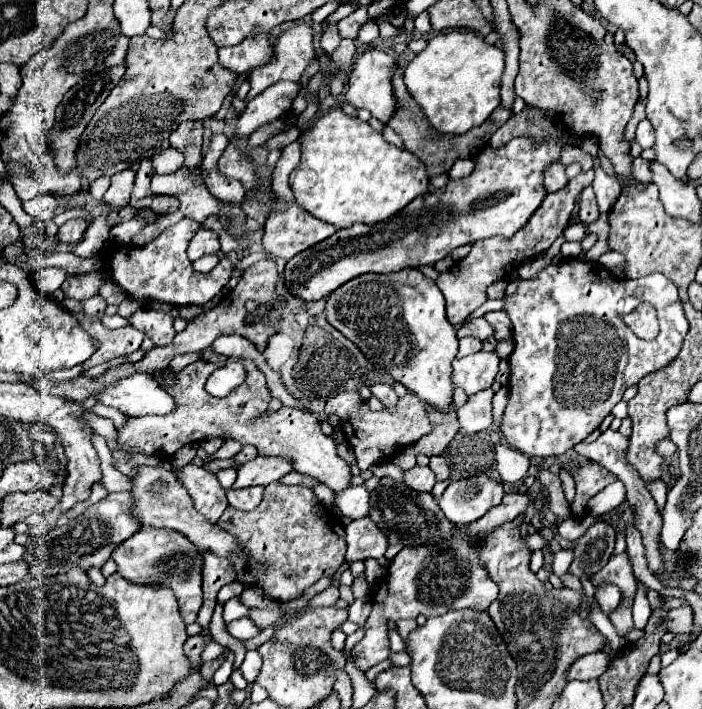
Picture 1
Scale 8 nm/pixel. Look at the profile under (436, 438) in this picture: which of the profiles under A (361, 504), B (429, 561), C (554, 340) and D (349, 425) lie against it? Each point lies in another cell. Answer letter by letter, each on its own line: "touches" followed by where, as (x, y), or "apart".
A: apart
B: apart
C: apart
D: touches (421, 436)

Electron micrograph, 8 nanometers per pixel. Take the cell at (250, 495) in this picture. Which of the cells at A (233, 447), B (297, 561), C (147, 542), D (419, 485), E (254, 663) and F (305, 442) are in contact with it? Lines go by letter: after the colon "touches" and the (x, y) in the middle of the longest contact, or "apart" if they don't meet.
A: apart
B: touches (248, 510)
C: apart
D: apart
E: apart
F: apart

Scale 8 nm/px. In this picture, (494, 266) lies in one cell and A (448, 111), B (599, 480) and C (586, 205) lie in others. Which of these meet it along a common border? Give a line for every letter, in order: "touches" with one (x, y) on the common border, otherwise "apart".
A: apart
B: apart
C: touches (581, 190)

